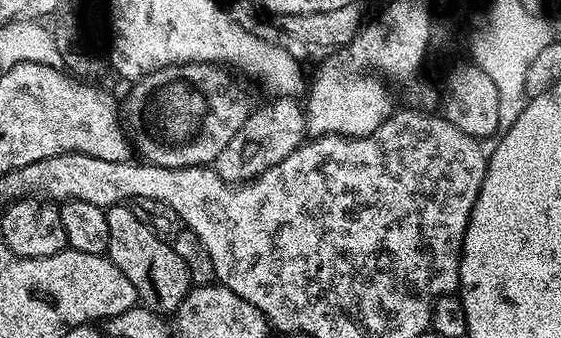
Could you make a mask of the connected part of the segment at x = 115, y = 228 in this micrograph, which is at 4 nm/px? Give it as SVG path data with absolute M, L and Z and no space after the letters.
M127 203L118 204L107 209L106 224L110 226L108 239L108 259L134 282L139 303L161 314L175 313L176 307L188 296L190 277L186 262L178 258L171 243L163 240L150 226L146 226L136 217L135 211Z

